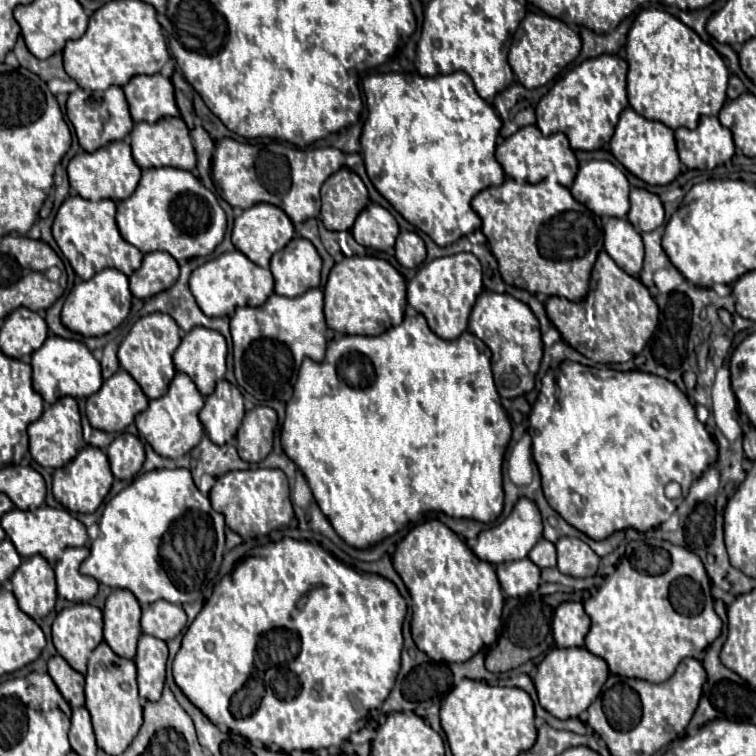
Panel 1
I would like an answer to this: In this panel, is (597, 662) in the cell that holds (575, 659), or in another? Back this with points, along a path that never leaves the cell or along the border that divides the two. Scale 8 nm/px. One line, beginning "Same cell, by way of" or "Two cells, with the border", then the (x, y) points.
Same cell, by way of (586, 661)

